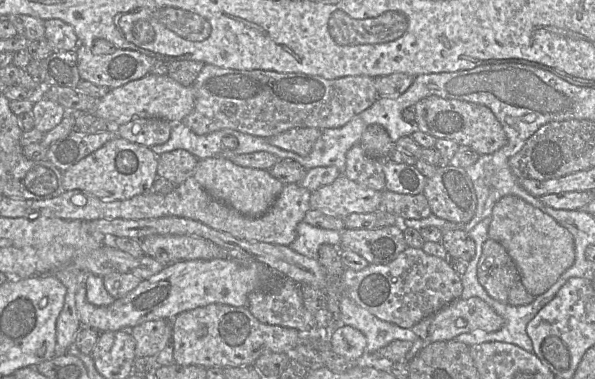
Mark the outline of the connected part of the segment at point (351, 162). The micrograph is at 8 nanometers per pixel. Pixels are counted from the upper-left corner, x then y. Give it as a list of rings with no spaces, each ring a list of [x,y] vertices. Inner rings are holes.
[[[359,143],[355,144],[346,154],[344,175],[360,185],[383,192],[386,190],[383,161],[369,157]]]

